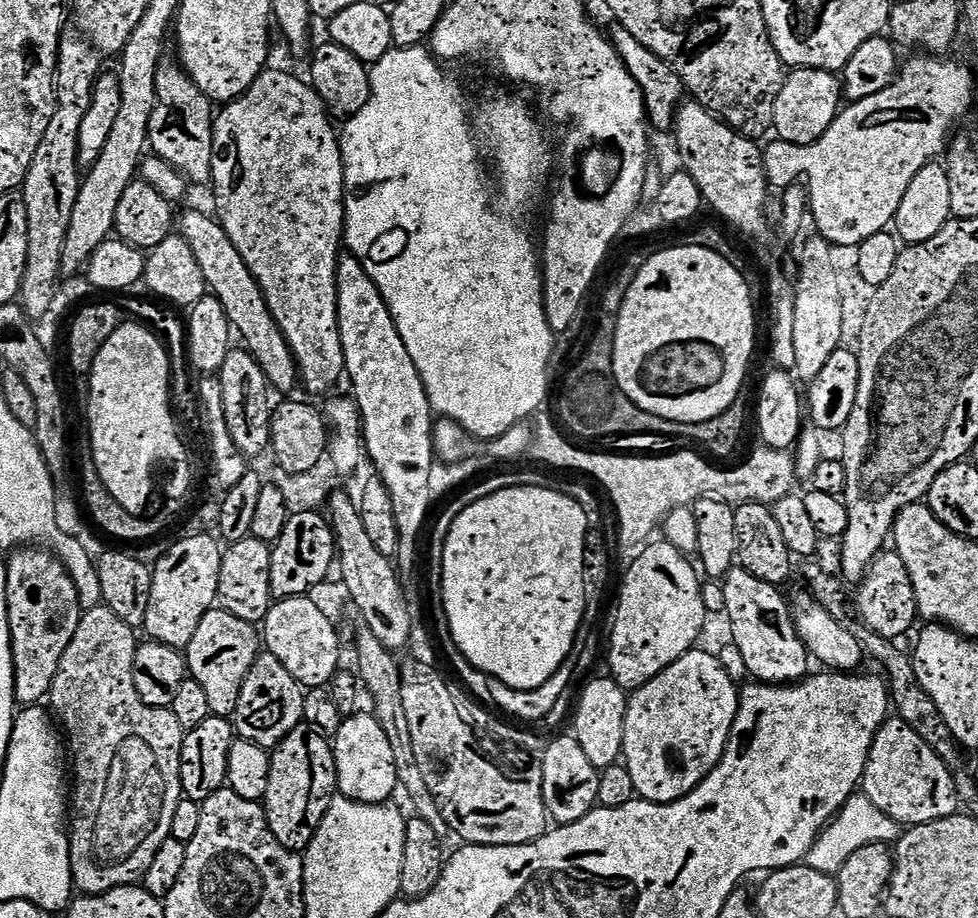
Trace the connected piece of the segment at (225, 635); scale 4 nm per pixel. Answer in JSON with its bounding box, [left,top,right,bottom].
[186,606,262,717]

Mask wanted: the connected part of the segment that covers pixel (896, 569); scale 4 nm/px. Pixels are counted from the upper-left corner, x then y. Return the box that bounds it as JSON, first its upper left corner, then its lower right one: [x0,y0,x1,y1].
[855,550,919,641]

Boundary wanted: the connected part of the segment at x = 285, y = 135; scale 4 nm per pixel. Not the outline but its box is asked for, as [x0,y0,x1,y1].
[211,72,346,392]

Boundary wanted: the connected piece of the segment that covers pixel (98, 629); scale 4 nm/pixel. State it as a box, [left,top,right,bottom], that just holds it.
[49,604,186,803]

